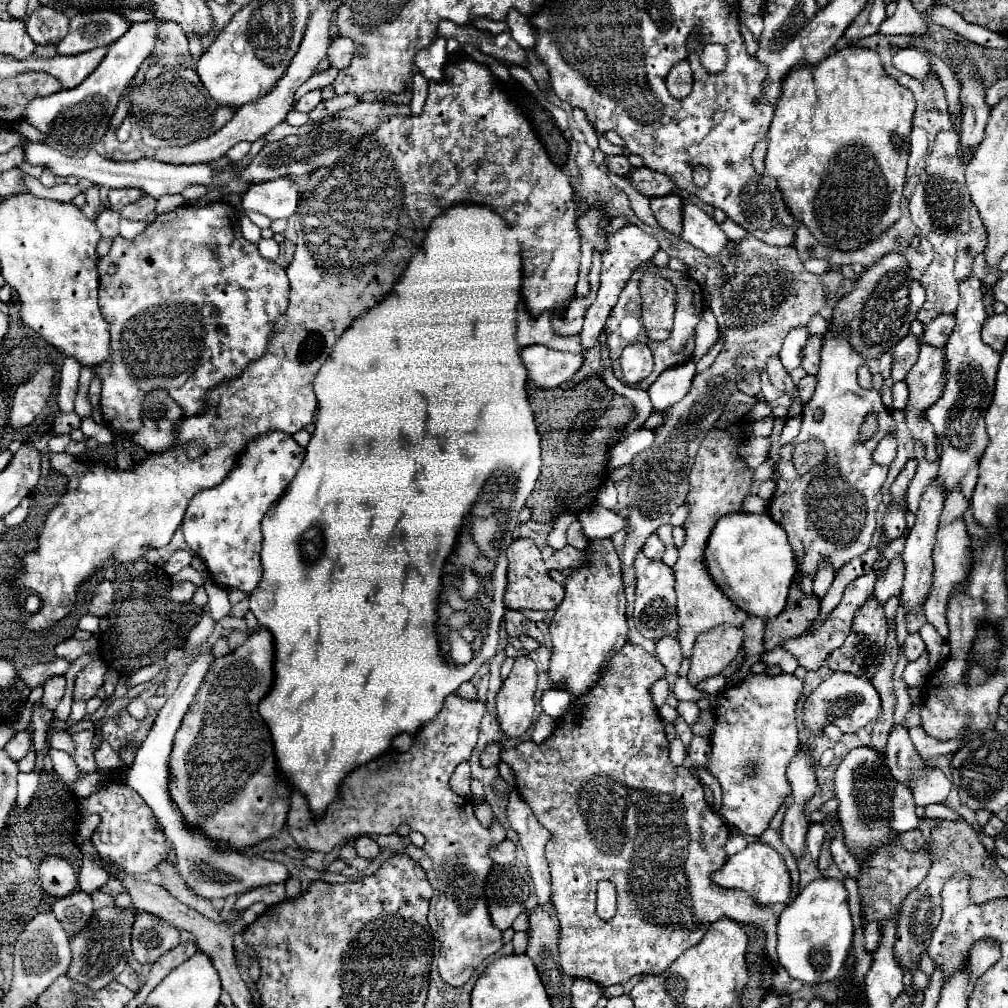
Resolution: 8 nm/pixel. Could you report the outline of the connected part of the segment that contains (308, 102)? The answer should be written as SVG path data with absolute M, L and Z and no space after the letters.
M315 90L315 92L309 92L309 94L305 94L303 98L299 98L299 100L296 101L295 108L297 108L299 112L311 112L319 102L321 102L321 92Z

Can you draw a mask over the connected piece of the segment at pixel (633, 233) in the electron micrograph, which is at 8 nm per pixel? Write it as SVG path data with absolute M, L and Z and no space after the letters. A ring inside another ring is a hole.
M627 224L625 228L621 228L621 230L607 236L607 250L603 252L603 266L601 266L601 288L597 292L595 302L585 312L585 322L583 322L583 328L579 332L583 350L591 350L599 344L599 336L603 332L605 320L607 320L613 304L617 302L617 296L621 294L621 288L625 288L625 284L627 284L629 276L635 272L635 268L639 264L651 260L657 250L659 250L657 238L643 232L639 226L633 226L633 224Z

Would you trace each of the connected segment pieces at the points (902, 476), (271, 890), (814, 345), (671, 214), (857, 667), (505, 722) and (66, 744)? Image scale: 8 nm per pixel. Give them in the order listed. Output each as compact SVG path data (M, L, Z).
M909 460L889 488L891 490L891 502L885 510L883 532L881 532L881 540L885 540L885 544L899 538L903 534L903 530L907 528L907 522L905 522L907 488L909 488L911 478L915 476L915 470L917 470L917 460Z
M271 884L271 886L265 886L265 888L249 890L247 894L239 896L237 902L235 902L235 910L241 912L253 902L265 902L267 906L275 906L283 900L285 900L285 884Z
M809 336L807 338L807 346L803 350L803 364L801 364L807 374L817 374L817 370L819 370L821 344L823 344L823 338L819 338L819 336Z
M669 194L661 198L651 198L651 210L657 222L671 234L681 234L681 212L685 200L679 194Z
M871 594L871 598L863 604L863 608L857 610L851 632L843 642L843 646L829 654L829 668L833 672L851 672L855 676L873 678L885 654L885 638L887 638L885 610L883 610L883 604L877 604L877 600L873 600L873 594Z
M529 656L515 658L513 670L497 694L497 720L507 738L523 736L535 710L537 666Z
M49 724L49 728L47 728L47 740L49 740L51 748L65 750L67 754L73 754L73 750L75 750L71 734L67 730L55 730L53 724Z

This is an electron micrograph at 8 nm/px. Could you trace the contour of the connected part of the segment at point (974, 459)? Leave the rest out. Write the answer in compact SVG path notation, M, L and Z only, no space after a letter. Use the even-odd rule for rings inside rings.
M971 276L959 284L959 306L955 312L957 324L949 342L945 346L945 390L943 396L925 412L925 418L933 424L935 436L941 444L941 458L939 458L939 478L947 490L955 484L961 484L961 490L967 498L971 498L979 460L989 444L989 436L985 430L985 412L991 404L991 396L995 392L995 374L999 366L999 352L983 344L981 340L981 326L987 318L983 308L983 292L981 282Z

